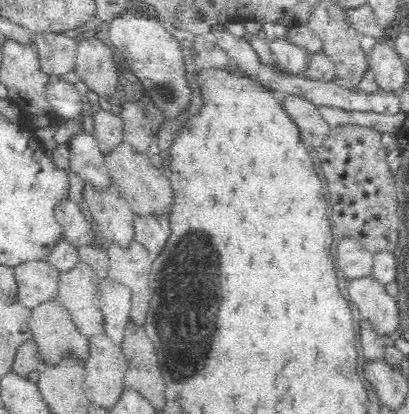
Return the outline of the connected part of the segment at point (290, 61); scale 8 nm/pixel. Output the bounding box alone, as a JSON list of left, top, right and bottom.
[269,36,312,77]

